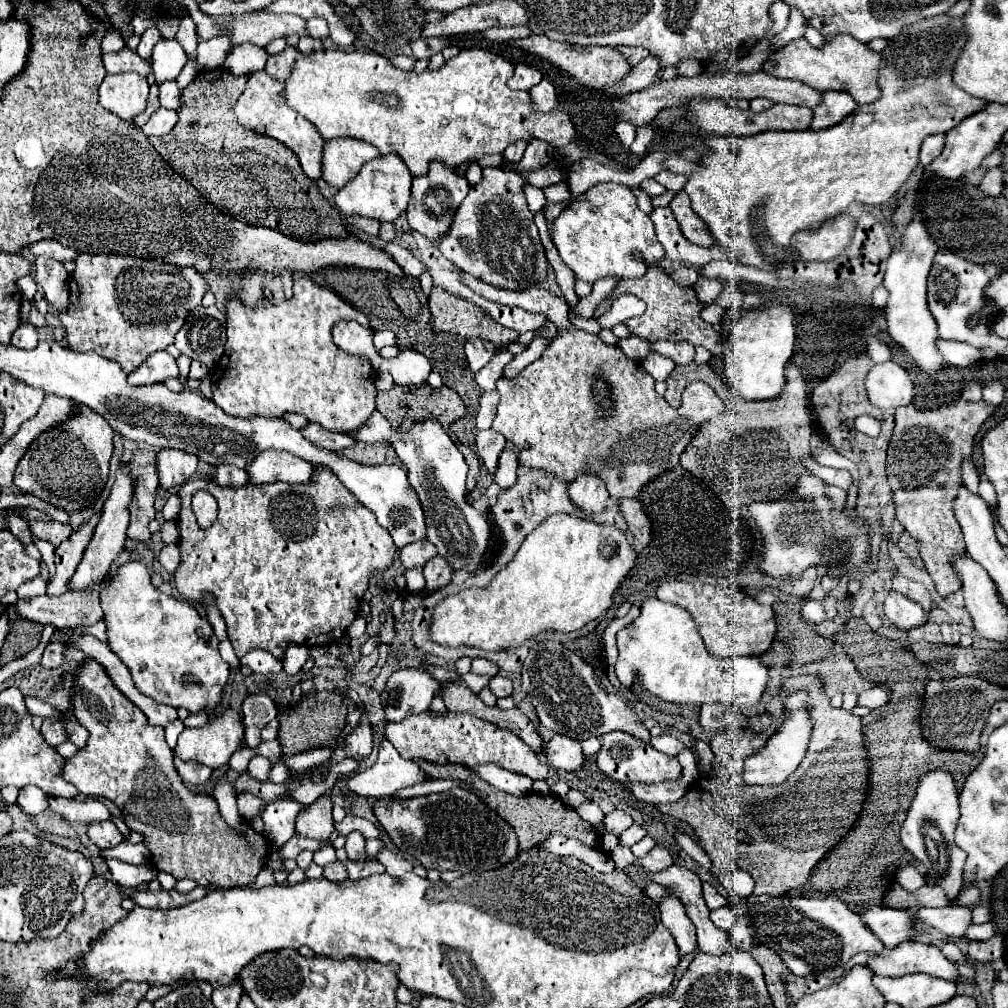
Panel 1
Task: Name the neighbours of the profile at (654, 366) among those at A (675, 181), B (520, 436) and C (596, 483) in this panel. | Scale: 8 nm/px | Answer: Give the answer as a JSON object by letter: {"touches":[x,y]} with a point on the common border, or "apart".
{"A":"apart","B":{"touches":[647,371]},"C":"apart"}

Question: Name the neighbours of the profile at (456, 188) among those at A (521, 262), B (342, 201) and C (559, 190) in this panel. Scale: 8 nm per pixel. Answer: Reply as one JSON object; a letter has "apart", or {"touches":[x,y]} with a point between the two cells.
{"A":{"touches":[454,216]},"B":{"touches":[410,194]},"C":"apart"}

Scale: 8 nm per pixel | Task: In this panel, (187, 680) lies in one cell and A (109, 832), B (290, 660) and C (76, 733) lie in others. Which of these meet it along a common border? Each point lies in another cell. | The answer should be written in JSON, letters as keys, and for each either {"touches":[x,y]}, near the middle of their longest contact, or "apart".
{"A":"apart","B":"apart","C":"apart"}

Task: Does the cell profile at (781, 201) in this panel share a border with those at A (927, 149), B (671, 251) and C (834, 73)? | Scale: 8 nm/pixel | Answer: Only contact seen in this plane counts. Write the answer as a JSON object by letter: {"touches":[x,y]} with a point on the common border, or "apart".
{"A":{"touches":[922,142]},"B":{"touches":[726,252]},"C":{"touches":[879,83]}}

